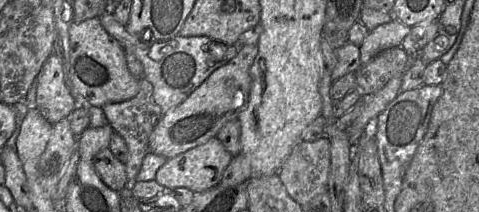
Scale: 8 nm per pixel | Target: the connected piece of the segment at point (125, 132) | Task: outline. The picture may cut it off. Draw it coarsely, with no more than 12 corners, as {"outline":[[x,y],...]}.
{"outline":[[144,76],[135,97],[101,107],[127,144],[132,190],[163,115]]}

